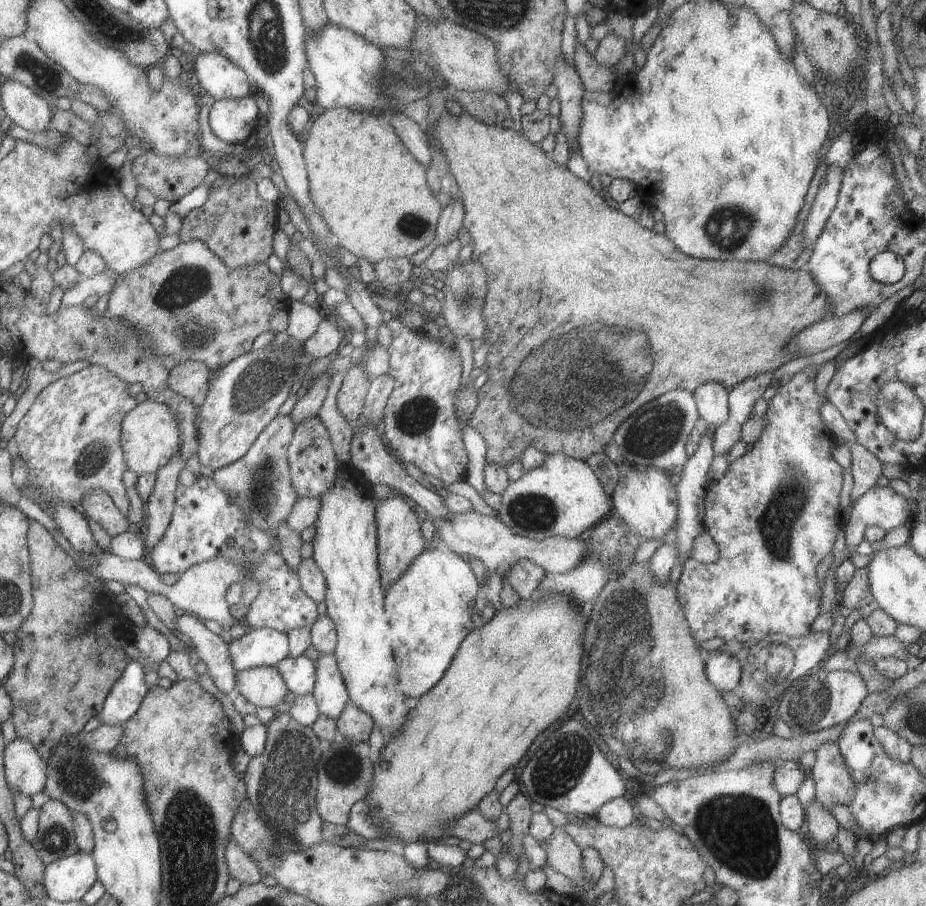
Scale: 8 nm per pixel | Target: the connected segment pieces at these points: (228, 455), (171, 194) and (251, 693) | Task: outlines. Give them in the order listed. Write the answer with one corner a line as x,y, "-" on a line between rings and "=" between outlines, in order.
272,341
268,346
260,350
252,350
218,371
218,375
209,382
209,390
202,404
198,409
202,418
197,428
198,436
198,457
201,465
208,466
213,470
222,469
244,457
248,450
256,442
256,438
266,429
266,426
279,414
282,404
289,398
292,385
299,380
296,375
297,359
301,352
301,346
294,343
278,345
=
150,152
133,160
132,173
138,186
148,189
156,199
165,199
171,204
178,202
185,195
204,182
211,168
211,161
203,154
185,155
180,159
168,159
=
260,666
237,672
237,688
257,708
274,708
285,702
289,692
282,674
274,666

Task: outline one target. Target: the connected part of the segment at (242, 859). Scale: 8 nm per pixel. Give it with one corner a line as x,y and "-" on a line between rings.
233,839
226,847
226,864
230,877
242,885
252,886
261,882
260,870

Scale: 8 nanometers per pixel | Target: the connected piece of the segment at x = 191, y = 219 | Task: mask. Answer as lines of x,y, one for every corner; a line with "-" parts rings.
244,170
235,177
220,175
209,189
206,203
183,218
182,229
178,232
181,242
204,242
228,269
266,263
274,254
273,238
278,230
277,204
262,201
256,179

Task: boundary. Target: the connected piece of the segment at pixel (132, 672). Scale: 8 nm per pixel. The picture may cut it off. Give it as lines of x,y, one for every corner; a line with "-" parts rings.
130,659
122,677
114,684
106,698
99,715
101,724
122,725
127,722
138,712
148,692
143,666

